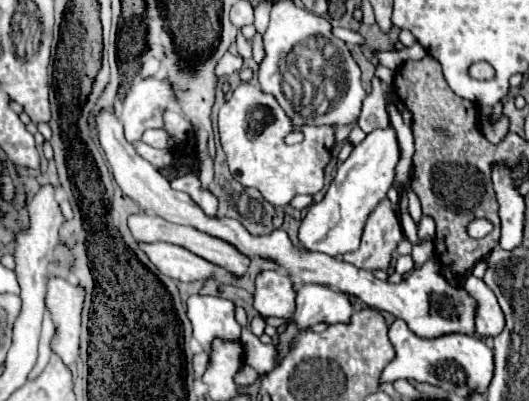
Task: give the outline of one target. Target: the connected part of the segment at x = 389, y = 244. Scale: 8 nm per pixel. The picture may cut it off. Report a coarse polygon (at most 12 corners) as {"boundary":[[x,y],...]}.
{"boundary":[[384,199],[366,219],[360,247],[344,261],[386,271],[404,233]]}

